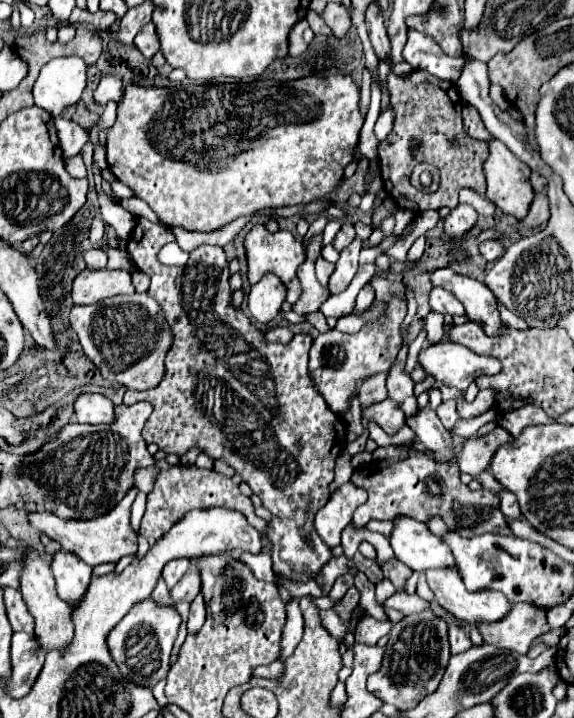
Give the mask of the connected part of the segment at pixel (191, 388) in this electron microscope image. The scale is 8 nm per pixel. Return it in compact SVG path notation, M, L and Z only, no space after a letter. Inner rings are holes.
M136 218L136 226L128 240L128 252L138 270L150 276L152 284L148 294L160 302L162 312L172 326L174 344L166 356L166 374L162 382L152 390L128 390L124 404L136 404L146 400L154 406L150 418L144 424L142 436L146 444L158 444L168 454L182 456L188 448L200 446L214 460L226 460L260 496L262 506L272 512L272 522L264 538L272 544L270 556L274 572L294 580L308 582L320 574L322 566L332 558L332 550L324 544L314 528L316 512L328 502L328 486L334 480L334 462L346 444L346 426L340 416L332 414L322 394L310 382L308 374L308 350L312 338L308 334L296 334L290 344L270 344L264 332L260 332L250 318L232 306L232 288L228 284L230 270L226 254L220 246L200 246L190 252L184 266L164 266L158 262L158 250L176 240L170 228L152 224L150 220ZM290 454L298 462L302 474L290 474Z

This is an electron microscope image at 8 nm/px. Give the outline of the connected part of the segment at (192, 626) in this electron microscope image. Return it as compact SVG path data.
M198 594L190 606L190 616L188 616L188 622L186 622L186 628L188 628L188 634L196 634L202 624L206 620L206 606L204 606L204 598L202 594Z

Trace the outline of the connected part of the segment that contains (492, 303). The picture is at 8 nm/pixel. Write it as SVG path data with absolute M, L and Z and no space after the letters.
M440 268L440 270L432 272L430 280L434 286L444 286L446 290L454 290L456 298L464 304L468 318L472 322L480 324L488 336L502 334L500 330L502 330L504 322L500 318L496 298L488 290L488 286L484 286L482 282L472 280L468 276L454 274L452 268Z

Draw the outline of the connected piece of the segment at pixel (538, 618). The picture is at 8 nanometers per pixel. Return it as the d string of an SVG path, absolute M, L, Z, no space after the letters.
M514 604L512 614L504 618L504 622L498 624L486 624L478 626L482 638L486 644L496 644L500 648L526 654L530 644L550 632L550 626L546 622L546 612L536 610L534 606L520 606Z

